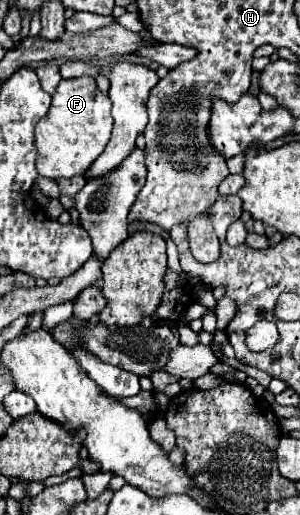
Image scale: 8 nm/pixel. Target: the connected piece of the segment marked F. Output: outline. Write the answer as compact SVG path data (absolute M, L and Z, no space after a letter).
M94 77L62 79L52 95L52 105L46 117L36 125L34 145L38 149L38 173L48 179L84 175L110 139L110 105L110 97L98 91Z

